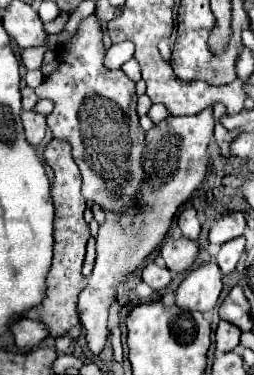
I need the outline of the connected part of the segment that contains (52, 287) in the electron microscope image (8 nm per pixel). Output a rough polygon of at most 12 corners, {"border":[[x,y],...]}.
{"border":[[52,139],[42,159],[54,169],[54,261],[44,303],[26,313],[52,337],[80,321],[82,177],[66,141]]}

